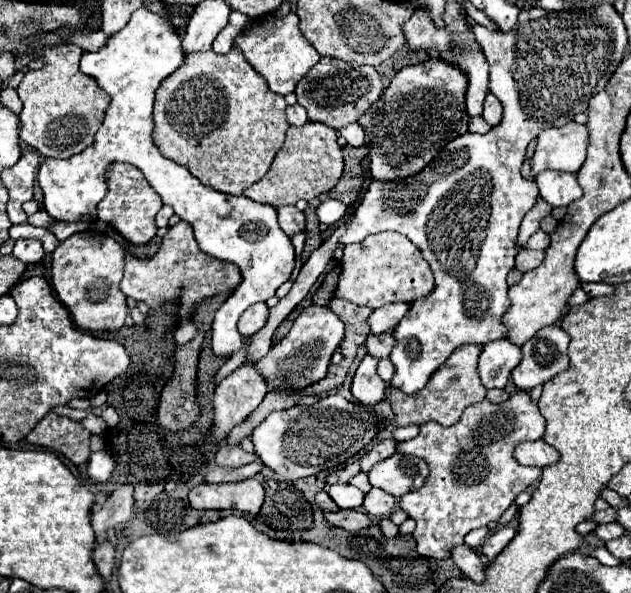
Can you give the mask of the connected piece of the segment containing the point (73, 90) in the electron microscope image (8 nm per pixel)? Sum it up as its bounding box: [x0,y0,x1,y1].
[17,44,109,158]

